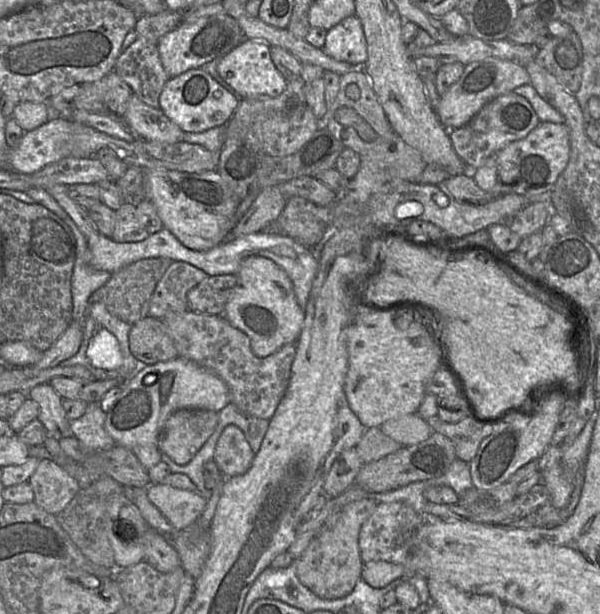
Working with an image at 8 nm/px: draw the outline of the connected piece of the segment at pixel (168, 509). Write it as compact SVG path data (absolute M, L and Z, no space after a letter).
M150 484L146 490L149 501L175 530L193 524L207 504L198 491L179 489L168 484Z

